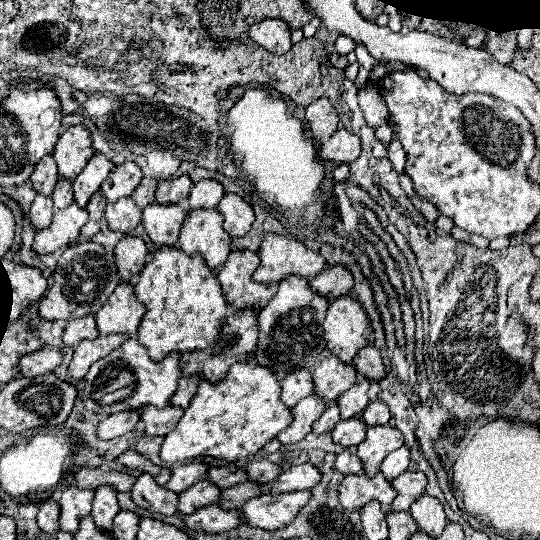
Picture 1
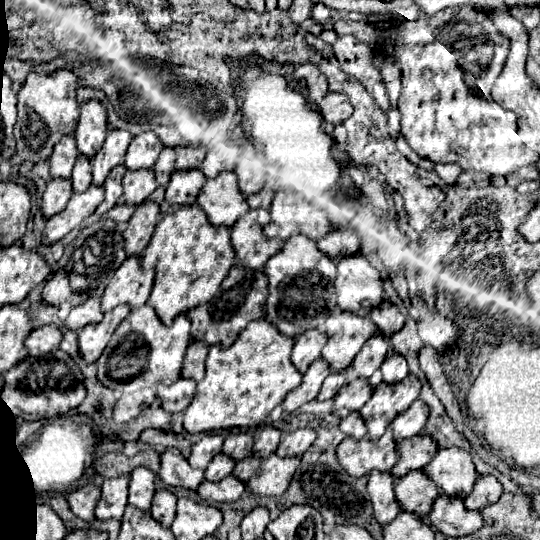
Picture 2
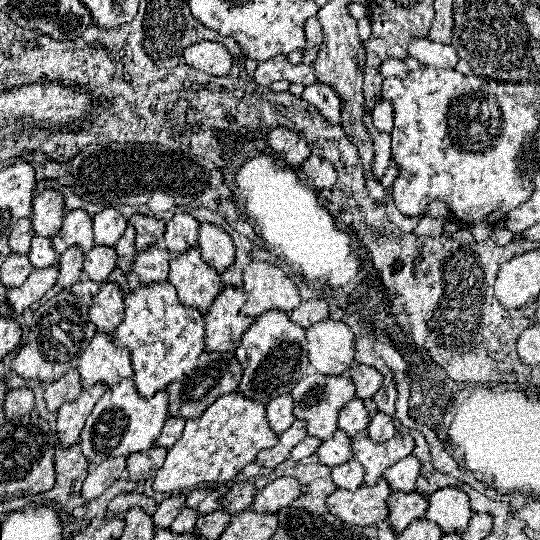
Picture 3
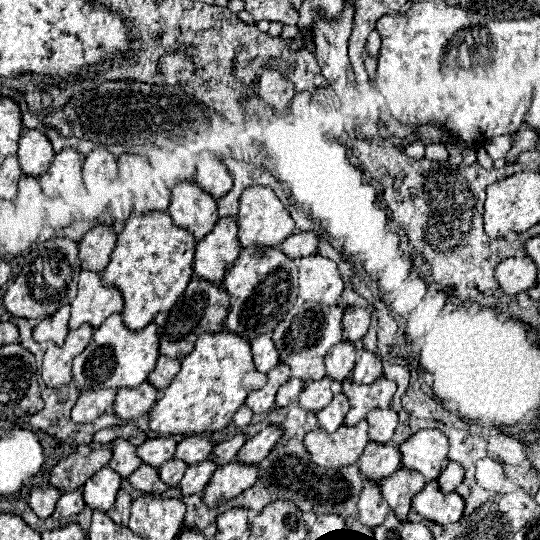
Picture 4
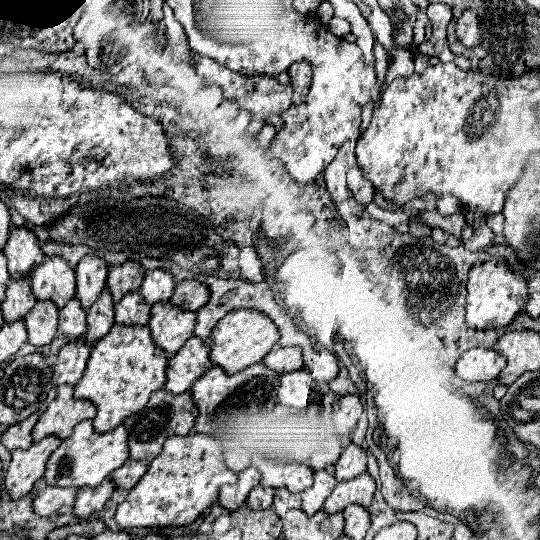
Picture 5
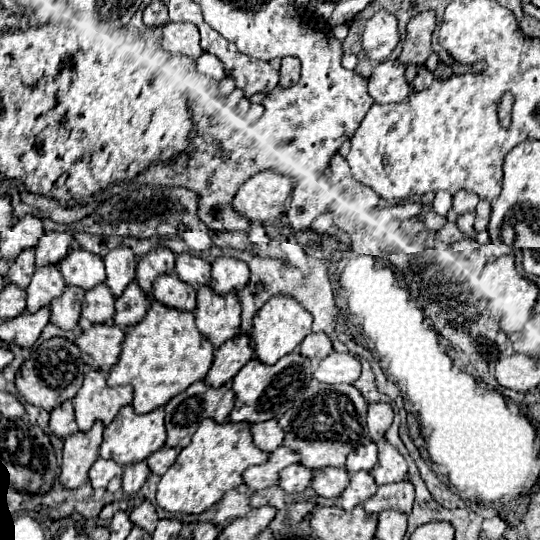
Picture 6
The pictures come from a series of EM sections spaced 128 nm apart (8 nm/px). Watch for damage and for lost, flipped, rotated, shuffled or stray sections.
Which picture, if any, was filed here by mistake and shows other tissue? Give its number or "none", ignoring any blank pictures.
none

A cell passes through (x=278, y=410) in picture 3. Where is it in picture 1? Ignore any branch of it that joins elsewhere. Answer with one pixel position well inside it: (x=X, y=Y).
(x=298, y=385)

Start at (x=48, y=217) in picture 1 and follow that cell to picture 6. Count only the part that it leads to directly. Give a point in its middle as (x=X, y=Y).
(x=12, y=304)

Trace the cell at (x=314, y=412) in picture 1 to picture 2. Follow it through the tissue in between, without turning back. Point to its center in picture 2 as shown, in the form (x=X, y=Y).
(x=316, y=375)

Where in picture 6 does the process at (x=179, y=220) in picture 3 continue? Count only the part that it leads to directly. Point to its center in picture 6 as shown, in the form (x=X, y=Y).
(x=193, y=270)

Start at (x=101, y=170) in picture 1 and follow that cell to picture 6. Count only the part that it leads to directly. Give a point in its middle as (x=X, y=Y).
(x=82, y=268)

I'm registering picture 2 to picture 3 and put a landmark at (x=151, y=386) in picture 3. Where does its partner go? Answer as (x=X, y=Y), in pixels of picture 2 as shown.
(x=169, y=320)

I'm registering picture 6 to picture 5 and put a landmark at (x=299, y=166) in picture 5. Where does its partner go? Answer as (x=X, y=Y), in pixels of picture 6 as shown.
(x=296, y=137)

